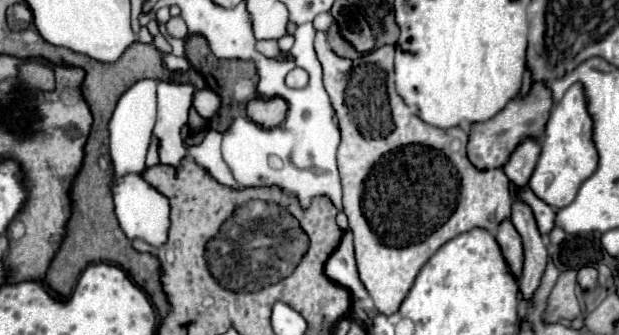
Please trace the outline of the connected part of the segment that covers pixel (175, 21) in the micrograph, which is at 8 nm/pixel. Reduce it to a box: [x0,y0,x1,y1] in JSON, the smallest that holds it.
[167,17,187,39]

